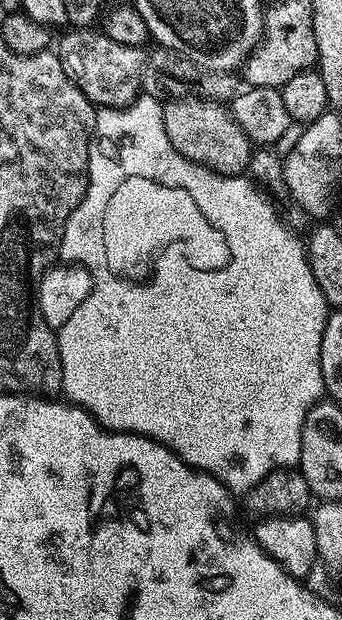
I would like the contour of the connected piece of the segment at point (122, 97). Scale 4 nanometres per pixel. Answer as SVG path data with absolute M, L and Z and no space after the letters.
M72 27L63 37L57 40L57 55L60 62L65 66L65 74L82 90L92 104L99 108L128 108L132 102L143 92L143 75L147 69L146 47L125 46L121 42L113 42L113 38L106 36L101 30L94 27Z

